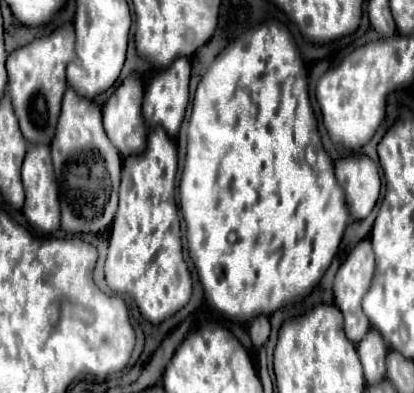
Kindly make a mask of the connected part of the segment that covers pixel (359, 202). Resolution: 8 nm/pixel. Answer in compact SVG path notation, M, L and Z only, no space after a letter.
M348 155L336 161L336 179L346 193L346 203L354 219L364 219L374 209L380 195L380 175L368 155Z

